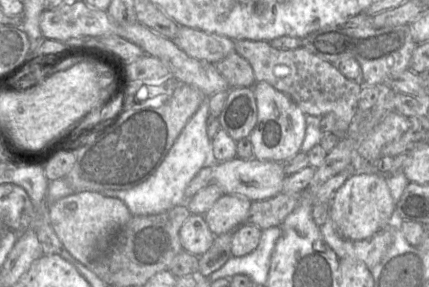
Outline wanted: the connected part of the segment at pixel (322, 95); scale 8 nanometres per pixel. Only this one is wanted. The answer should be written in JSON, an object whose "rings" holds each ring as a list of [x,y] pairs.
{"rings":[[[234,40],[235,52],[251,65],[256,82],[267,82],[287,95],[306,114],[323,117],[333,113],[337,117],[339,138],[347,136],[347,130],[359,111],[362,83],[346,78],[339,68],[321,59],[304,47],[277,49],[267,41]]]}

